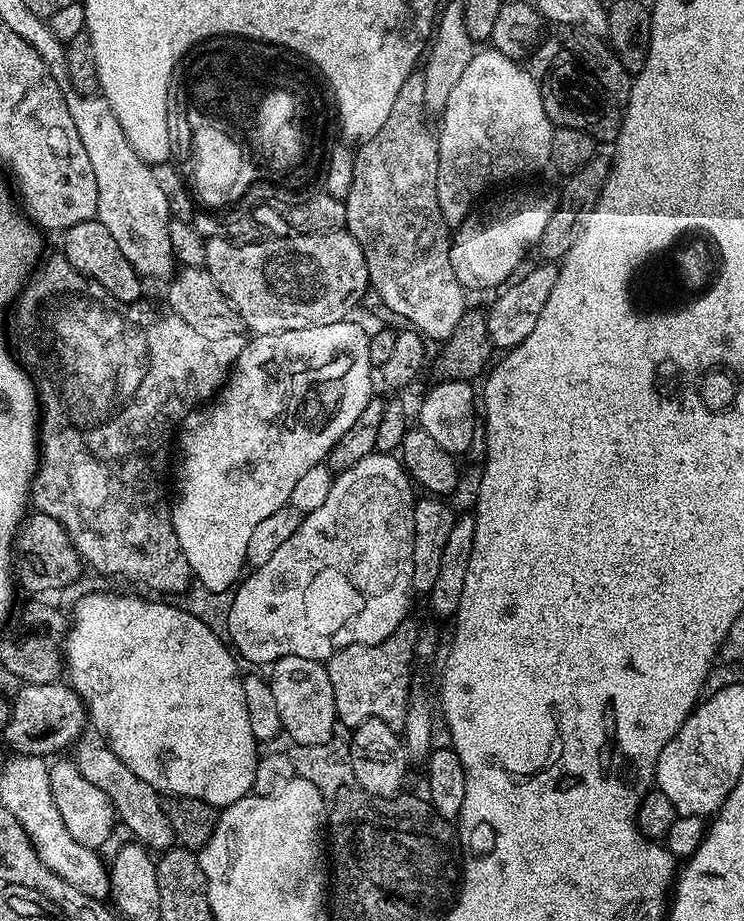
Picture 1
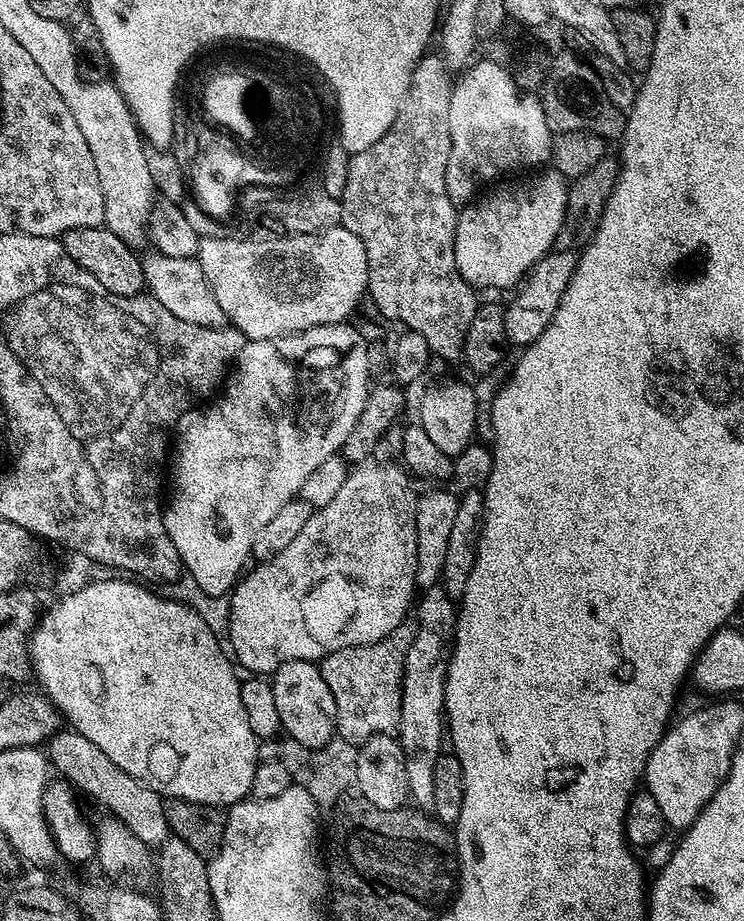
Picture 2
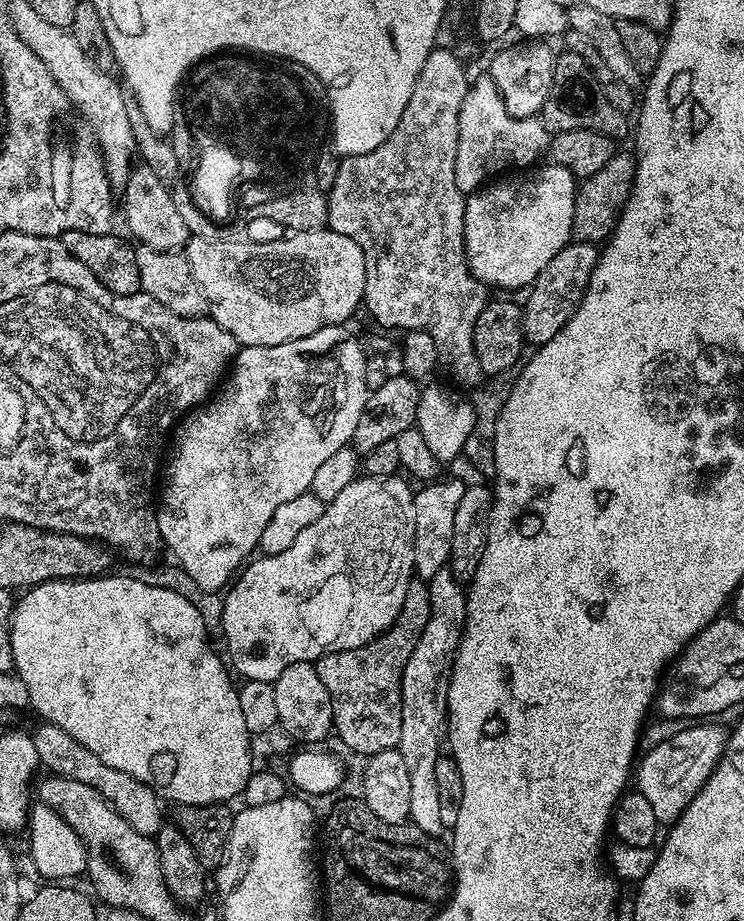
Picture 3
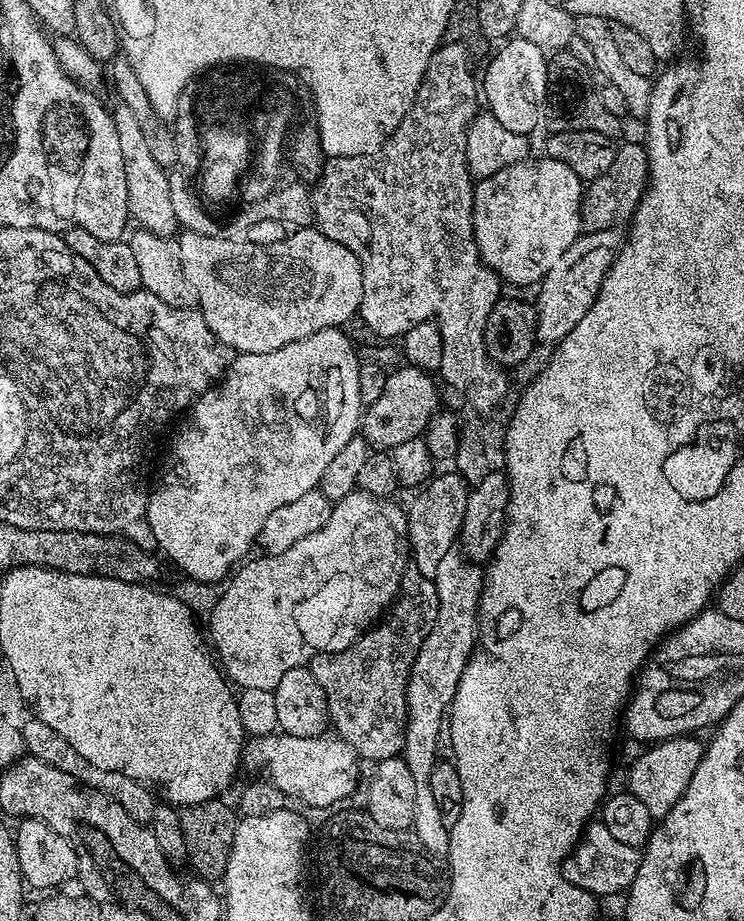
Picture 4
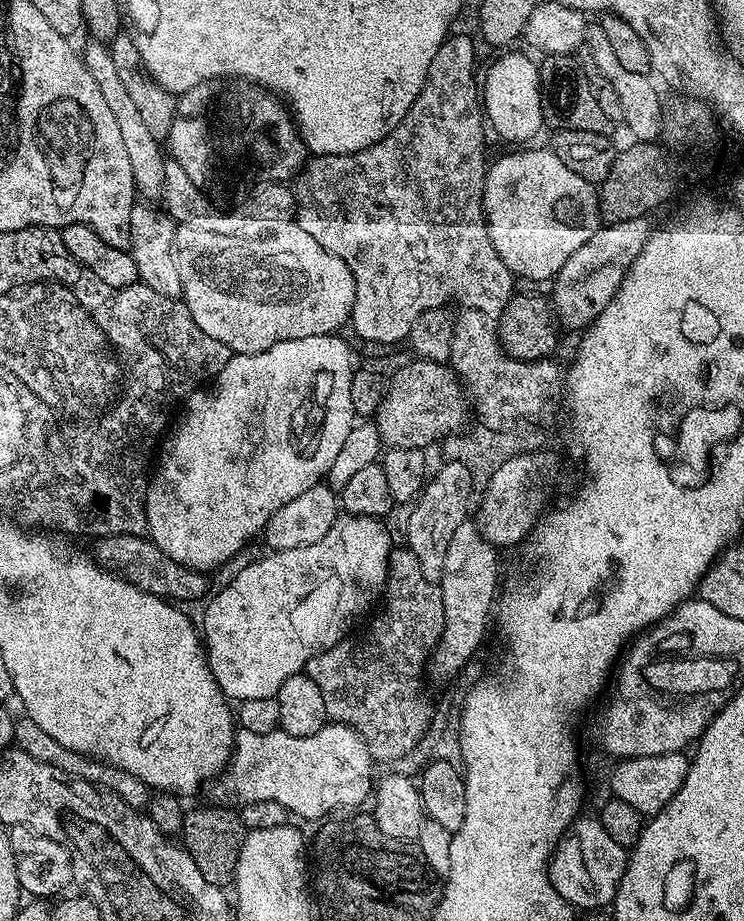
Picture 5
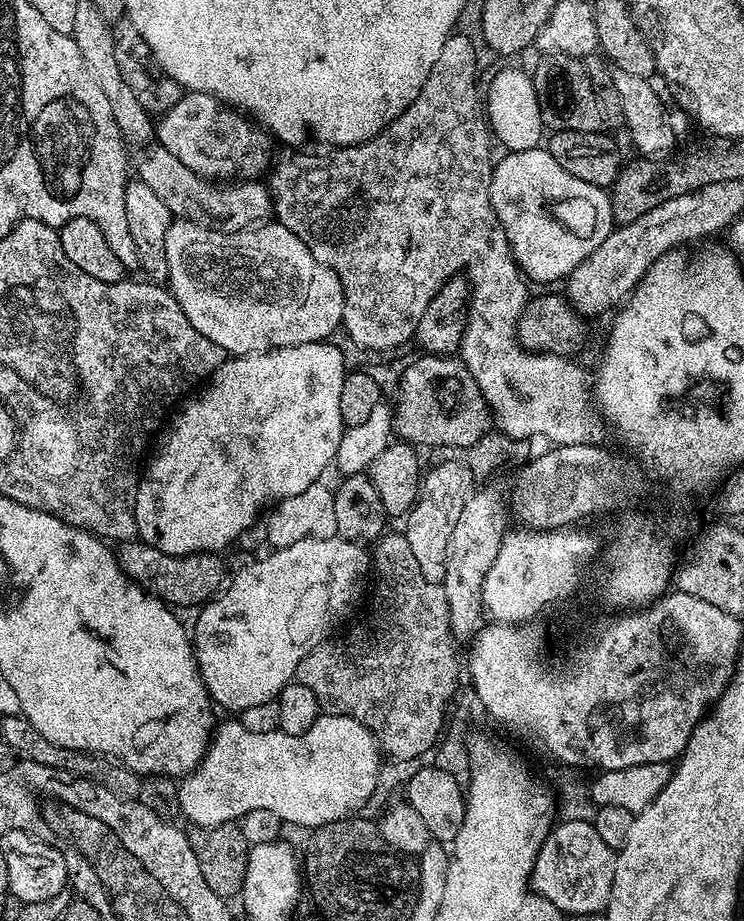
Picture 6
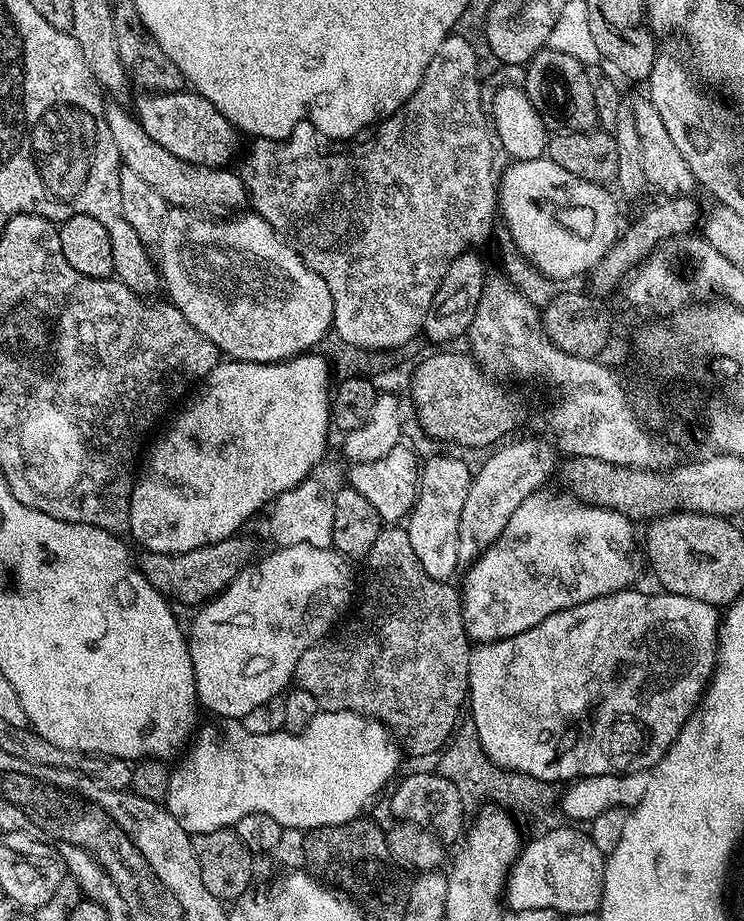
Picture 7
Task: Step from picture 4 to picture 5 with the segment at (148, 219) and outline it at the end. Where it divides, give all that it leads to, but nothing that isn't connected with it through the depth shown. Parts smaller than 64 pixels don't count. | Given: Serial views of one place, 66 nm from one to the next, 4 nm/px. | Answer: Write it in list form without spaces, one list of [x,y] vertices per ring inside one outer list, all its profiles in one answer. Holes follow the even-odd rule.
[[[89,39],[87,43],[88,45],[82,48],[84,65],[86,70],[90,70],[90,78],[94,78],[94,82],[98,82],[98,90],[102,90],[102,95],[110,106],[110,110],[114,110],[114,118],[118,121],[118,130],[121,131],[126,154],[130,157],[130,166],[134,173],[137,191],[145,199],[154,200],[154,197],[157,199],[163,193],[165,180],[166,158],[161,143],[151,134],[137,104],[126,91],[126,85],[122,82],[118,69],[114,67],[111,47],[103,40]]]

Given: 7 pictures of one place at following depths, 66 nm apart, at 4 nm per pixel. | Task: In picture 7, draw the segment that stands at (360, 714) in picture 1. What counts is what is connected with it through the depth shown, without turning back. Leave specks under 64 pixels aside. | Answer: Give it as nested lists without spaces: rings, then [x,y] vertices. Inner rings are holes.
[[[404,526],[381,527],[362,564],[364,585],[360,588],[356,613],[298,658],[294,666],[295,683],[313,696],[325,712],[357,712],[377,720],[399,741],[407,755],[439,753],[456,730],[462,716],[460,706],[465,705],[468,695],[470,641],[464,631],[461,593],[457,589],[455,592],[451,583],[430,578],[422,570],[422,562],[414,554]]]

